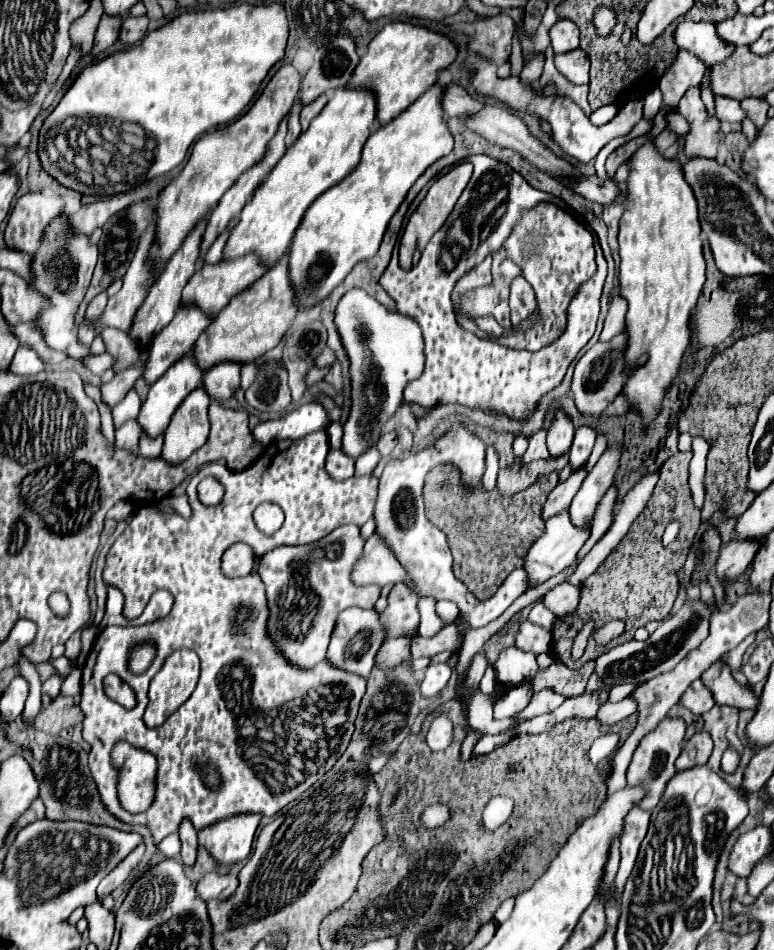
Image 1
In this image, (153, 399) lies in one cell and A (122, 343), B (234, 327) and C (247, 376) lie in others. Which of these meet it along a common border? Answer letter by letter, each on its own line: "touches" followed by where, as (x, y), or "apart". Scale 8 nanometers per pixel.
A: apart
B: touches (196, 363)
C: apart

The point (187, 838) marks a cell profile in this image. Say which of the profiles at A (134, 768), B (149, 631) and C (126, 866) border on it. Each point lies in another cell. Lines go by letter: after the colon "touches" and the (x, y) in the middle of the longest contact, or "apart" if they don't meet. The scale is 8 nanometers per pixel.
A: apart
B: touches (187, 820)
C: apart

